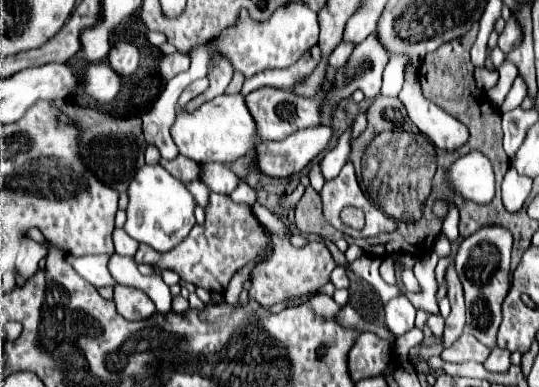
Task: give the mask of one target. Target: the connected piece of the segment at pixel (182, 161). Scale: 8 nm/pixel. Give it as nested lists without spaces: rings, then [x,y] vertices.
[[[179,155],[179,157],[173,159],[173,161],[161,159],[161,165],[163,165],[169,173],[173,173],[179,181],[193,181],[193,179],[199,177],[199,165],[193,163],[191,159],[185,159],[183,155]]]

